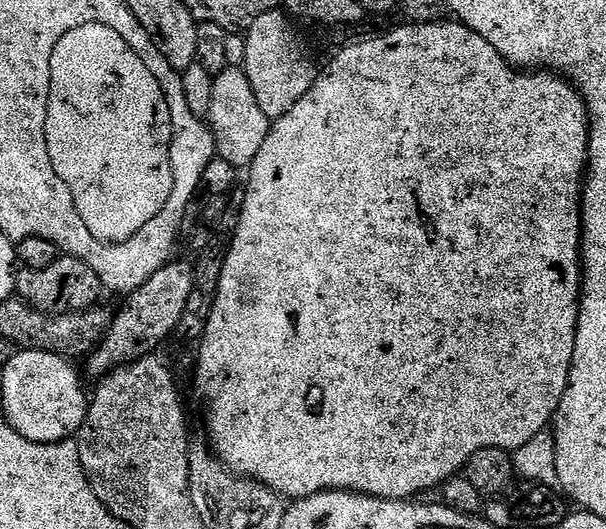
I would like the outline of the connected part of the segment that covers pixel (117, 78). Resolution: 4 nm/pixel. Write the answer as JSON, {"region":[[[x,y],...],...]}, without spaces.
{"region":[[[87,24],[81,25],[83,35],[79,39],[71,39],[71,43],[58,43],[56,47],[67,47],[67,51],[59,51],[59,55],[53,55],[51,58],[51,92],[47,102],[47,120],[45,121],[45,141],[49,151],[75,151],[75,193],[73,205],[85,221],[85,229],[93,233],[95,239],[102,243],[124,243],[129,241],[145,225],[152,221],[161,209],[165,208],[170,194],[173,192],[173,169],[170,168],[170,141],[171,141],[171,123],[169,107],[166,105],[166,97],[158,81],[149,73],[149,69],[142,64],[141,58],[137,53],[133,53],[127,47],[125,41],[113,31],[112,28],[106,28],[105,25]]]}

